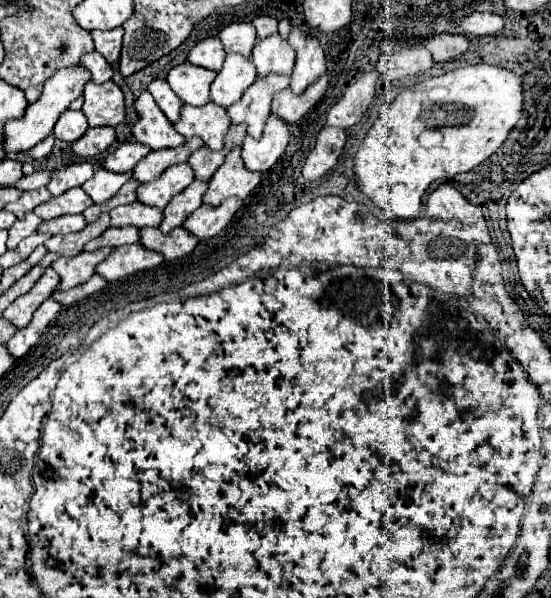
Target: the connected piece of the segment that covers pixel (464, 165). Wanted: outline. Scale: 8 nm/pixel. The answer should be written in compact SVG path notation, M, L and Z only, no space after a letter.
M477 63L403 89L391 103L383 105L379 119L373 123L355 153L353 171L357 175L359 191L377 203L383 211L391 211L399 219L417 217L421 211L421 197L433 181L453 179L459 173L471 171L473 167L487 161L499 149L499 145L503 145L509 131L521 117L521 83L523 79L513 71L501 69L497 65Z

